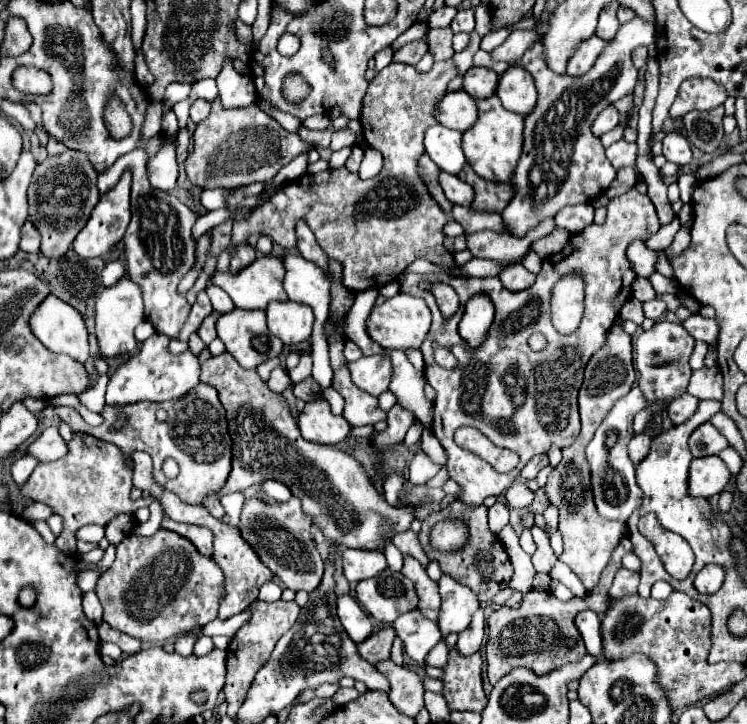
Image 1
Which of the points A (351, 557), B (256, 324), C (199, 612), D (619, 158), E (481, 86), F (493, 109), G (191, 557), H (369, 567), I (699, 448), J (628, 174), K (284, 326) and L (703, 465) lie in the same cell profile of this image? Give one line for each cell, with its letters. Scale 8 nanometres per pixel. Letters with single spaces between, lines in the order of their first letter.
A H
B
C G
D
E
F
I
J
K
L

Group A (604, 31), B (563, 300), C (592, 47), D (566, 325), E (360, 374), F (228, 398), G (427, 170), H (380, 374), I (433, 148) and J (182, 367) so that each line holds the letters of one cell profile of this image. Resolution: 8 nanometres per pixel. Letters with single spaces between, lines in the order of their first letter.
A
B D
C
E H
F
G
I
J

